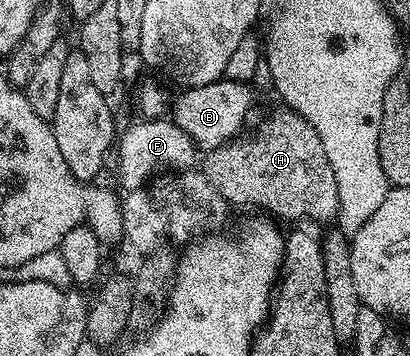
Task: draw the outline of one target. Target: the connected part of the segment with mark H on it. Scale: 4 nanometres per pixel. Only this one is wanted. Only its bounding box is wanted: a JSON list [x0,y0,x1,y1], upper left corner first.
[200,109,338,223]

